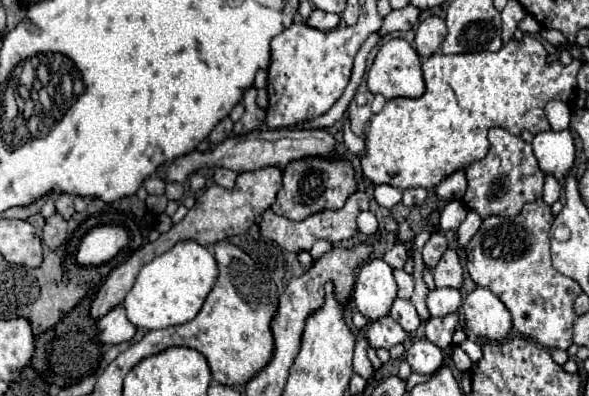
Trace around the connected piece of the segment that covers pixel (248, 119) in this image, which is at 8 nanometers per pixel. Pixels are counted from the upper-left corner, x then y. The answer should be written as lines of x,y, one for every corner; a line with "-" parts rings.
249,88
245,92
245,98
243,98
245,114
239,122
235,122
235,128
233,128
235,134
247,134
251,130
257,130
265,122
265,108
259,108
255,98
257,98
257,90

